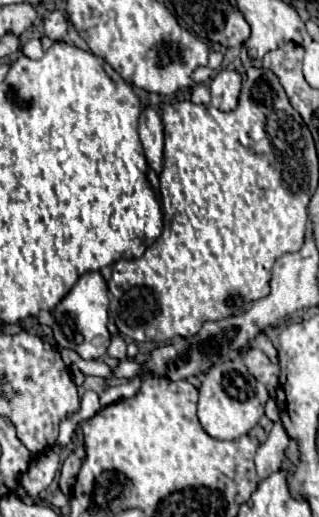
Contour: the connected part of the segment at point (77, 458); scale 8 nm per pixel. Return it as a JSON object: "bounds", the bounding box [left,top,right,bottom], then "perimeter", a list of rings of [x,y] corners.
{"bounds":[59,448,85,494],"perimeter":[[[77,448],[75,452],[69,454],[69,458],[63,462],[63,468],[61,468],[61,480],[59,480],[59,488],[69,494],[73,484],[75,484],[75,476],[79,472],[79,466],[83,462],[83,456],[85,456],[85,450],[83,448]]]}

